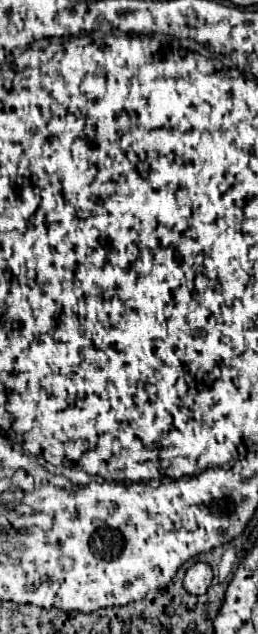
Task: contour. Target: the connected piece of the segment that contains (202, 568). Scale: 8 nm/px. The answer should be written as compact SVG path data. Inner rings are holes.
M199 561L199 563L195 563L195 565L191 565L191 567L187 569L183 585L185 585L185 589L187 589L189 593L193 593L193 595L203 595L203 593L207 593L211 581L213 581L213 571L211 571L211 567L209 567L207 563L201 563L201 561Z

